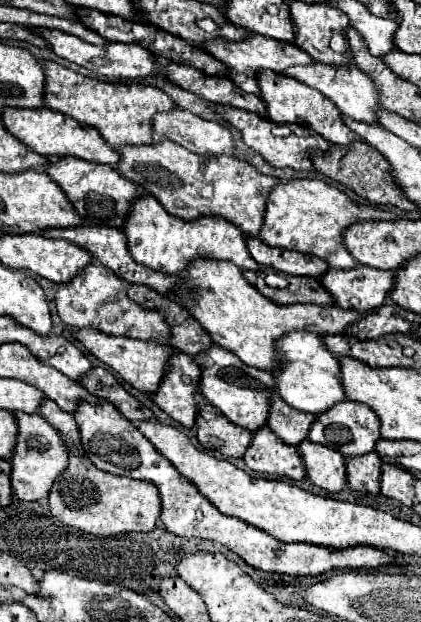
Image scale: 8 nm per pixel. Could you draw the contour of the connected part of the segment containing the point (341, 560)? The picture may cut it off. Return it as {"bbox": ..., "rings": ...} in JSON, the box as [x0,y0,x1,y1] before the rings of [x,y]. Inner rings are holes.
{"bbox":[75,404,401,576],"rings":[[[79,404],[75,412],[75,420],[79,424],[81,444],[89,460],[111,474],[129,476],[135,480],[149,480],[159,488],[161,494],[161,520],[167,532],[181,536],[181,538],[203,538],[213,540],[227,546],[231,552],[239,554],[249,566],[265,572],[289,574],[289,576],[321,576],[335,568],[353,568],[353,570],[377,570],[385,566],[401,566],[401,562],[387,554],[377,552],[377,548],[349,548],[349,552],[329,552],[329,548],[313,548],[313,544],[285,544],[273,540],[273,536],[265,534],[263,530],[239,520],[221,514],[199,490],[193,482],[177,472],[175,466],[169,464],[165,456],[161,456],[155,446],[129,422],[113,404]]]}

